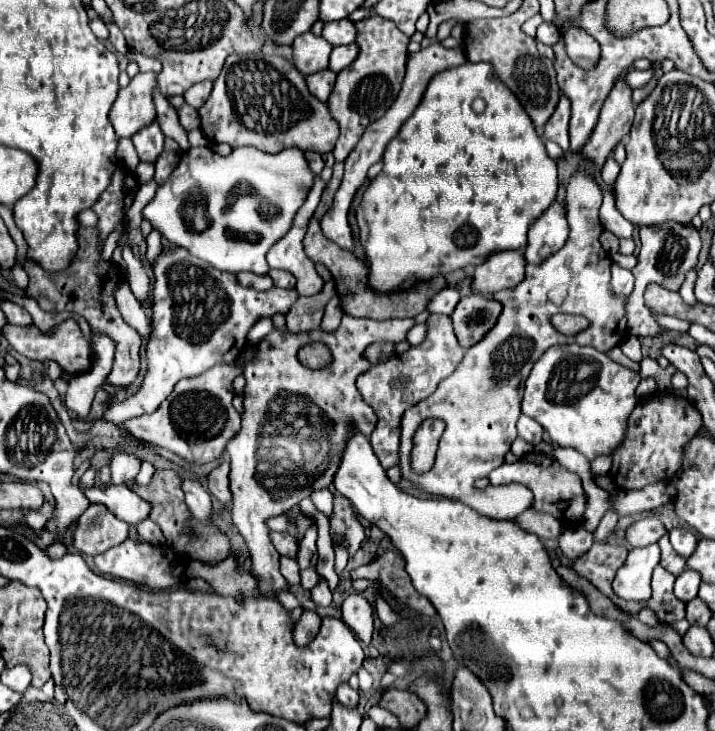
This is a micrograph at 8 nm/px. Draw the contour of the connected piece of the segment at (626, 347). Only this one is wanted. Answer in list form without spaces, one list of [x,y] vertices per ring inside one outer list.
[[[627,336],[623,342],[621,342],[621,350],[623,354],[633,360],[633,362],[641,362],[643,360],[643,354],[641,354],[641,346],[639,346],[639,338],[637,336]]]

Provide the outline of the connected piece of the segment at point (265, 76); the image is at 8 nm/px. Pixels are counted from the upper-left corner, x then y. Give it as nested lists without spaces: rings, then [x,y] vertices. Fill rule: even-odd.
[[[231,54],[213,82],[209,100],[197,110],[201,118],[201,130],[207,140],[227,142],[229,146],[255,146],[267,152],[279,152],[289,146],[311,152],[331,152],[339,126],[333,122],[327,104],[315,96],[309,100],[305,76],[295,70],[291,60],[275,54]]]

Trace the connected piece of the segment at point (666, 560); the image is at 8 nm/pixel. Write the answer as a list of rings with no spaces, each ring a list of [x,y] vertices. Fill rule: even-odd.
[[[663,534],[657,544],[659,544],[659,548],[661,548],[661,566],[663,566],[665,570],[669,570],[671,574],[679,576],[679,574],[685,570],[685,562],[687,562],[687,560],[685,560],[683,556],[675,554],[675,550],[673,550],[671,544],[669,544],[667,534]]]

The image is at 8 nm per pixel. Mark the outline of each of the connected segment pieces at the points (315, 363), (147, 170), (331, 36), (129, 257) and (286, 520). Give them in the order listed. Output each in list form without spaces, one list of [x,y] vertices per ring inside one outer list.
[[[311,342],[311,344],[305,344],[301,350],[299,350],[299,362],[311,370],[321,370],[325,368],[327,364],[331,364],[331,352],[329,348],[323,344],[323,342]]]
[[[141,162],[137,168],[135,168],[135,178],[139,184],[147,184],[153,180],[153,164],[147,164],[147,162]]]
[[[337,20],[337,22],[327,22],[321,34],[331,46],[341,46],[341,44],[351,44],[355,40],[355,26],[351,20]]]
[[[123,246],[123,260],[125,260],[125,276],[127,276],[127,282],[129,282],[129,288],[131,292],[135,294],[135,298],[145,304],[147,308],[151,308],[151,300],[149,300],[149,286],[151,286],[151,280],[149,280],[149,270],[141,264],[141,260],[137,260],[131,252],[129,246]]]
[[[281,515],[267,520],[267,525],[272,531],[286,532],[291,524],[291,519],[287,515]]]

